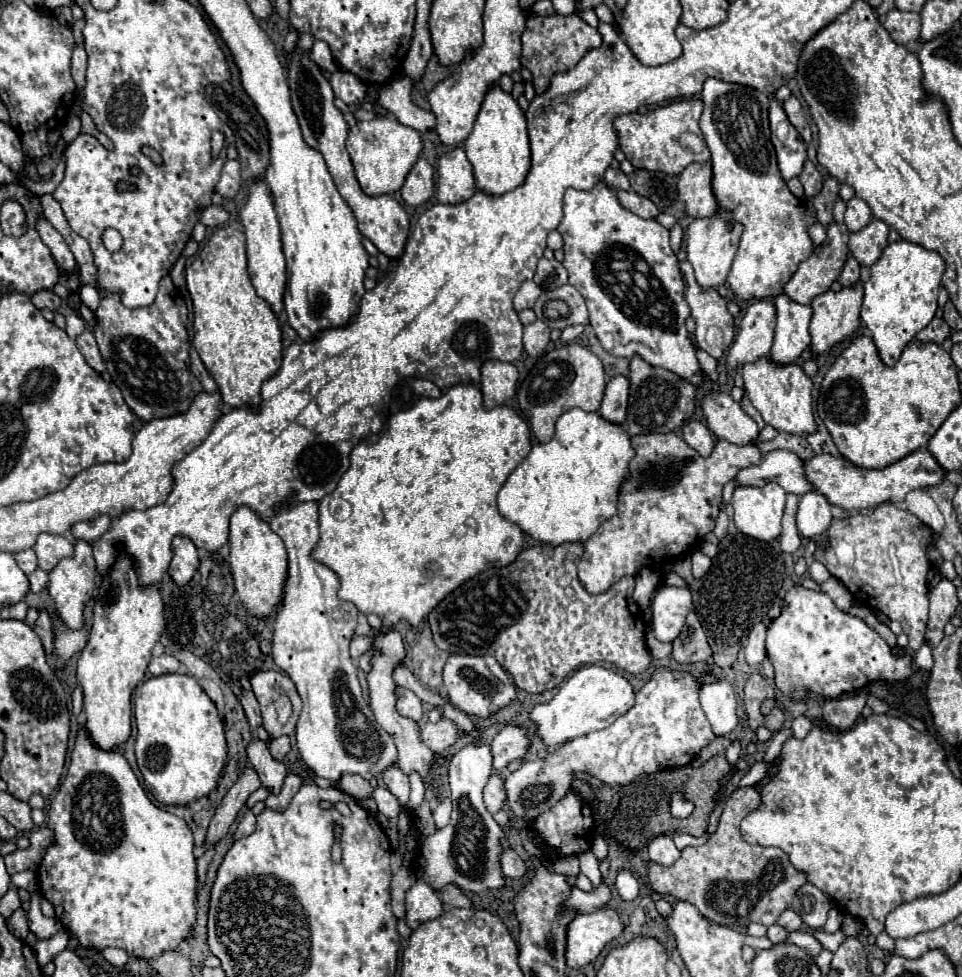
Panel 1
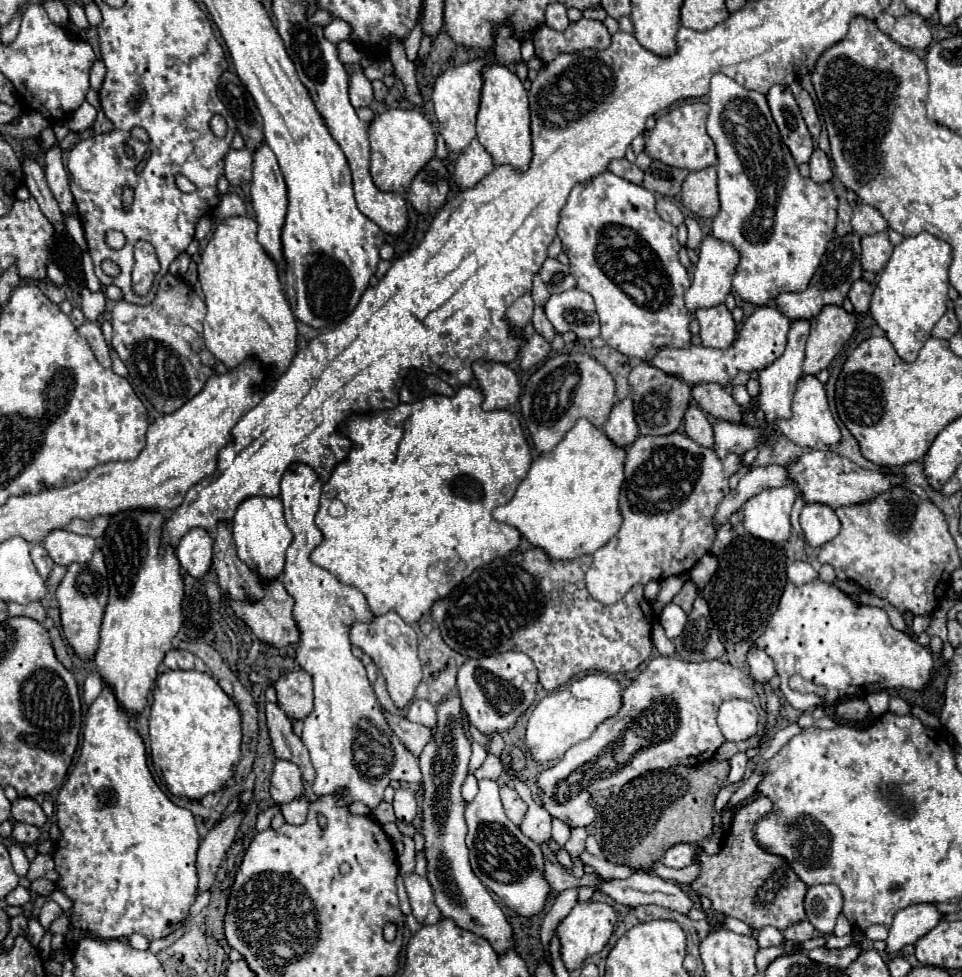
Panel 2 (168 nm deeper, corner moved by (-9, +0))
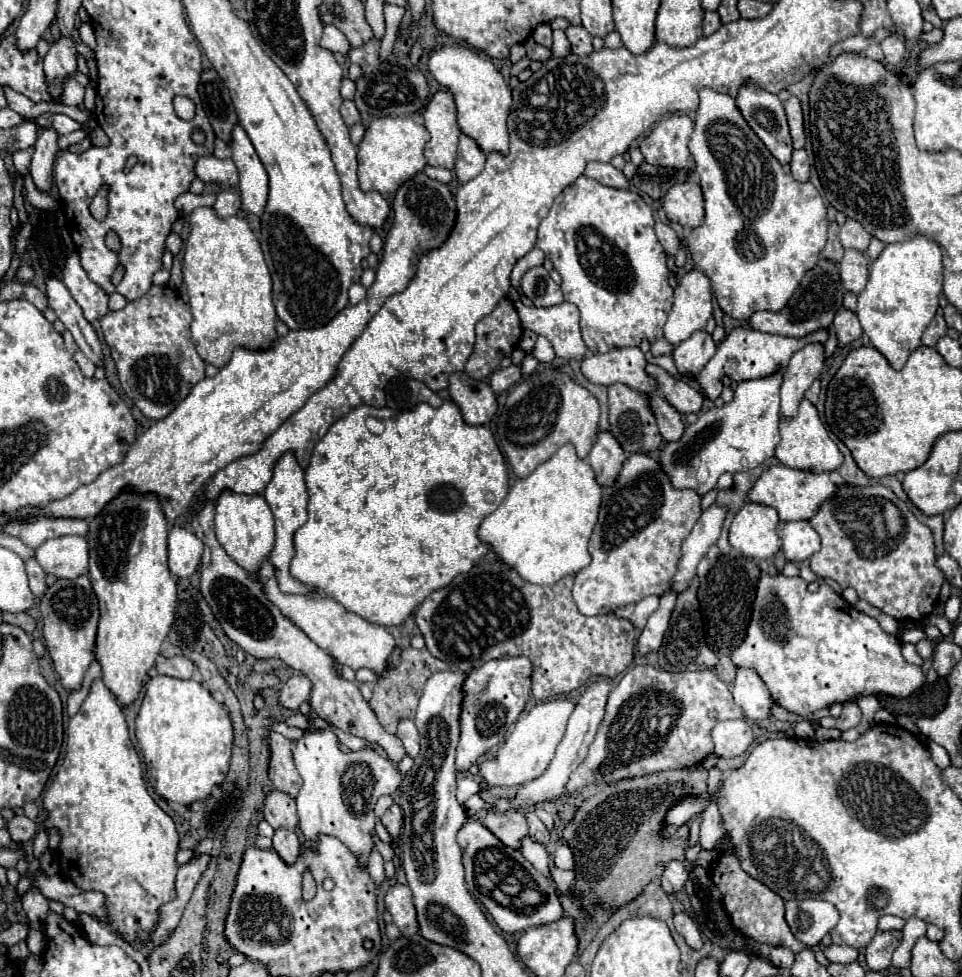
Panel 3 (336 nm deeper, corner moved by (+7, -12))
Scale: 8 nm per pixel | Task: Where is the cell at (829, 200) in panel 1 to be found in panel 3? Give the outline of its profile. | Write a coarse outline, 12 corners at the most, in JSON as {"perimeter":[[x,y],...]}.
{"perimeter":[[830,222],[828,244],[822,256],[840,262],[844,248],[838,240],[838,224]]}

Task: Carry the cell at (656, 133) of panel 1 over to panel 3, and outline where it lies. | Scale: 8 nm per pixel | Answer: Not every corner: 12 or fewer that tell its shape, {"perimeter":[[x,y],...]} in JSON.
{"perimeter":[[672,114],[640,142],[654,166],[694,170],[694,122]]}

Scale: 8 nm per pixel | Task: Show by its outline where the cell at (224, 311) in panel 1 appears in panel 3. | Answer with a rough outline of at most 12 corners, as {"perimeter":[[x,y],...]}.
{"perimeter":[[196,208],[191,340],[224,366],[276,340],[272,278],[242,216]]}

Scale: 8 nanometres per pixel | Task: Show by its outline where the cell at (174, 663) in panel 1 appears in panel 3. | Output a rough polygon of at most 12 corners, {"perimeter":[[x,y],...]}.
{"perimeter":[[184,656],[164,658],[156,664],[160,674],[192,678],[194,662]]}

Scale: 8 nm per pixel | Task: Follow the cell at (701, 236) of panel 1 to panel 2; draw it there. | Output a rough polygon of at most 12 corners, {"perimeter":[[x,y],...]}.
{"perimeter":[[708,234],[686,306],[724,304],[740,264],[732,244]]}

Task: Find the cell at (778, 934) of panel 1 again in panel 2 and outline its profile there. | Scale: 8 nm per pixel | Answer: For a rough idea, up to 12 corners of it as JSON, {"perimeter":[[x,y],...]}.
{"perimeter":[[766,926],[758,934],[760,948],[782,946],[784,936],[778,928]]}

